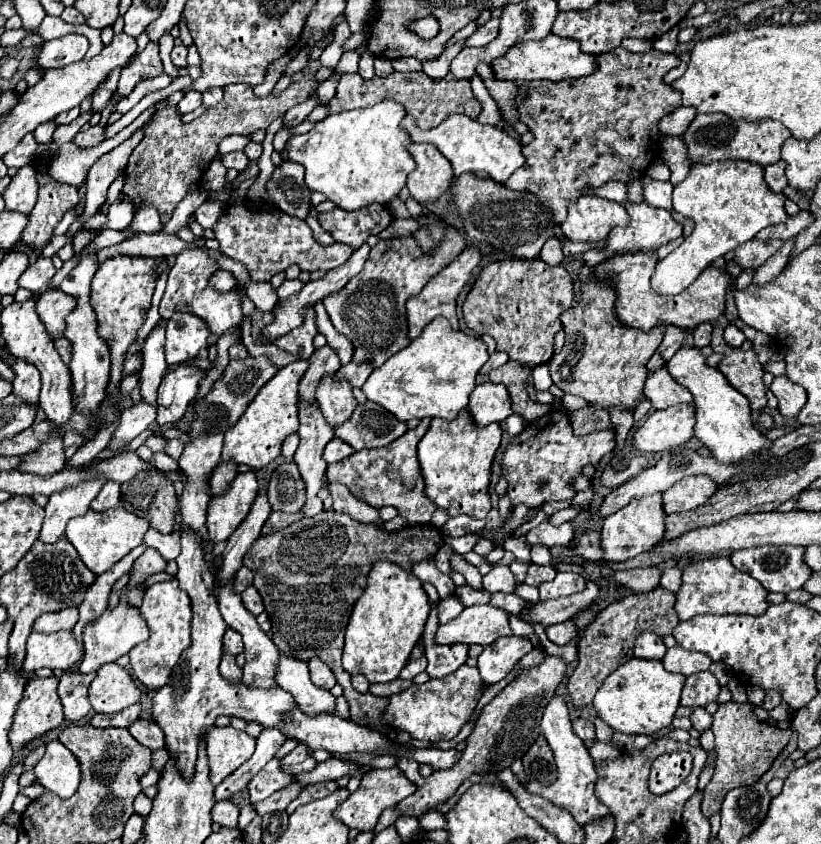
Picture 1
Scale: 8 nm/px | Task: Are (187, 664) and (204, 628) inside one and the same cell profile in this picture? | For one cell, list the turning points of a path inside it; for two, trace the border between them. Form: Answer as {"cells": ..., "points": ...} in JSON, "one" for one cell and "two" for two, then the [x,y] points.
{"cells":"one","points":[[190,654]]}

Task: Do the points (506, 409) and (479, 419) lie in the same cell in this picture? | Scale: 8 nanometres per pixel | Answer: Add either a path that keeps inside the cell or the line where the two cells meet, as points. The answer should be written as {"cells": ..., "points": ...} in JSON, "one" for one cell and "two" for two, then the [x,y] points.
{"cells":"one","points":[[492,415]]}

